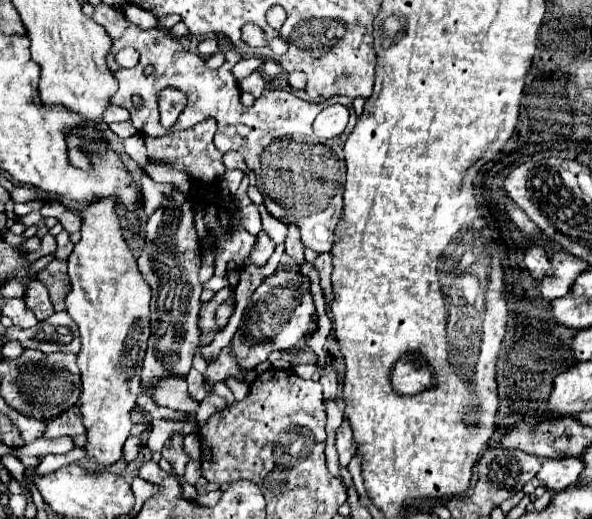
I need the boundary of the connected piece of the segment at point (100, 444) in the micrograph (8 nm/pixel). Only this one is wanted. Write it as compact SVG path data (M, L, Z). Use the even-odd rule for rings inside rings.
M100 199L82 209L82 239L74 245L68 257L68 275L72 279L72 291L66 297L66 311L80 329L82 351L78 353L78 367L82 373L82 393L78 399L78 411L86 427L84 451L100 465L114 465L122 459L122 445L130 437L130 411L140 395L140 371L150 337L150 285L142 279L132 249L124 239L120 217L116 215L114 199Z

